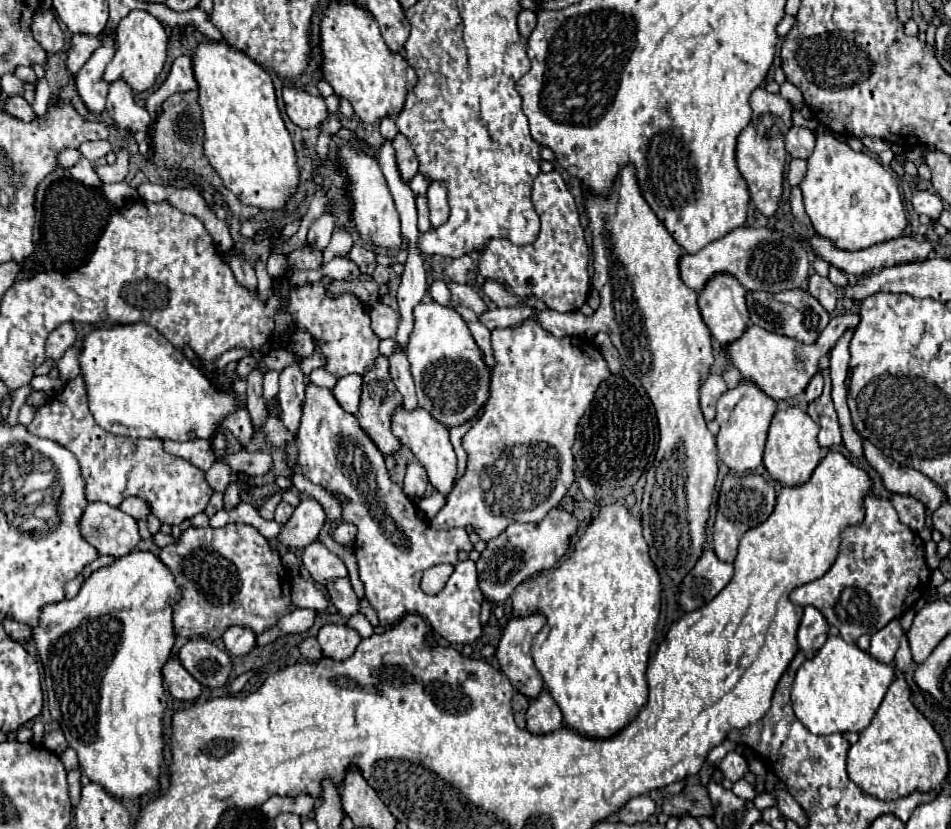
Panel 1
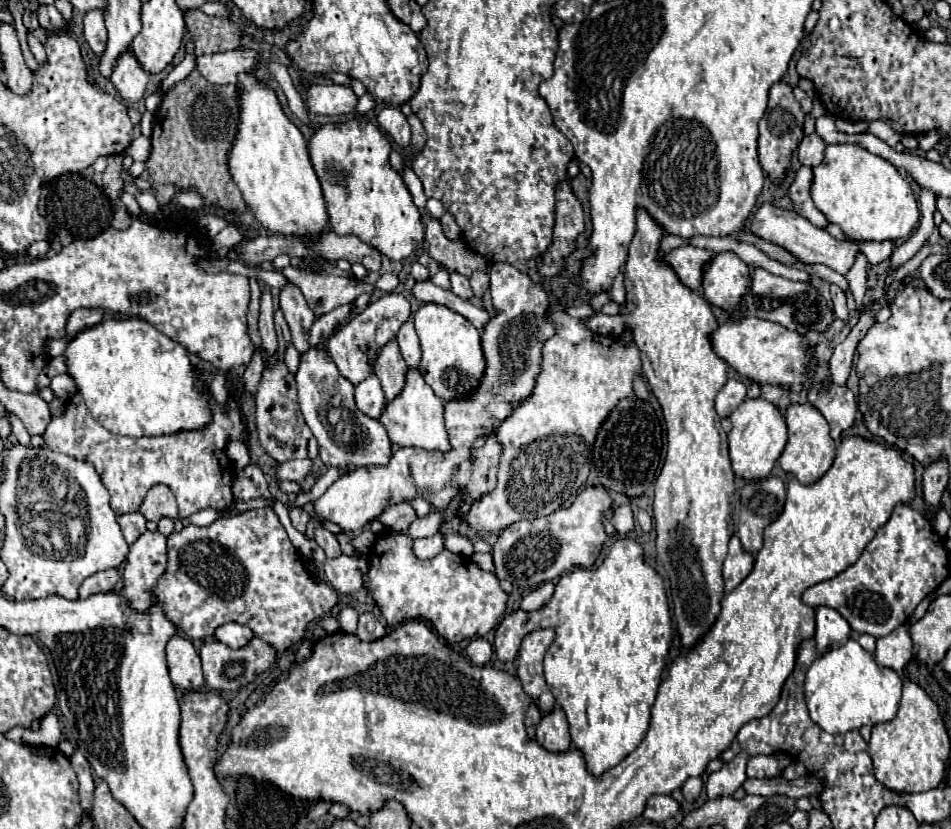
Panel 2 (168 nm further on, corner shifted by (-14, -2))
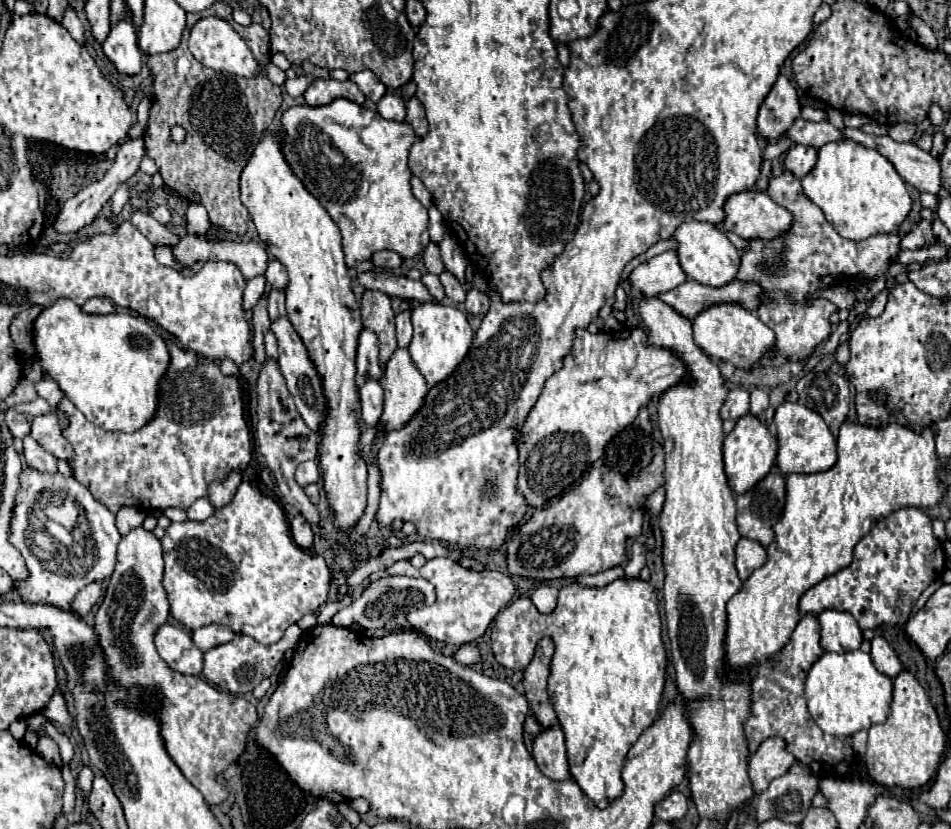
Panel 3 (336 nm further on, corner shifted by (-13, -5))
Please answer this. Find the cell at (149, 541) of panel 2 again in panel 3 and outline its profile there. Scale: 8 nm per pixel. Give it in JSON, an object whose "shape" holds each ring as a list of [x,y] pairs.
{"shape":[[[145,528],[131,530],[119,542],[117,566],[95,616],[95,630],[107,656],[107,676],[113,682],[123,686],[159,686],[163,690],[165,700],[159,708],[159,718],[165,748],[183,776],[203,794],[209,808],[215,808],[229,796],[229,790],[217,782],[217,776],[245,750],[245,736],[257,722],[257,710],[243,696],[221,692],[197,676],[173,672],[159,658],[153,642],[155,628],[169,620],[169,602],[161,578],[163,556],[159,538]]]}

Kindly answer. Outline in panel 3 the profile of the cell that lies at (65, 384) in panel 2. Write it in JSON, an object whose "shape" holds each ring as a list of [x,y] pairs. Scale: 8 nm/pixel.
{"shape":[[[43,378],[43,380],[37,384],[37,394],[39,394],[41,398],[45,398],[45,400],[51,404],[53,410],[59,406],[61,398],[65,396],[63,390],[59,388],[59,384],[55,384],[55,380],[51,380],[51,378]]]}

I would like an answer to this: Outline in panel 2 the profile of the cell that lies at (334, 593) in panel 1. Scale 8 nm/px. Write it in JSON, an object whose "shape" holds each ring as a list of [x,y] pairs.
{"shape":[[[340,555],[324,561],[326,581],[340,593],[356,593],[362,587],[362,575],[368,571],[366,557]]]}

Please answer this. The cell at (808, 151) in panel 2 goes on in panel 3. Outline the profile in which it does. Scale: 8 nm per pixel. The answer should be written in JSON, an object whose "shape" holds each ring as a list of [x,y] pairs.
{"shape":[[[795,144],[785,158],[785,168],[799,178],[807,176],[815,164],[817,164],[817,148],[813,146]]]}

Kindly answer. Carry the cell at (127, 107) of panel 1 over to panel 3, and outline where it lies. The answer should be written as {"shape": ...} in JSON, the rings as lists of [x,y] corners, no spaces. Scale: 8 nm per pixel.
{"shape":[[[131,20],[111,26],[111,32],[103,42],[103,52],[119,74],[135,76],[141,72],[143,54],[137,46],[137,28],[131,24]]]}

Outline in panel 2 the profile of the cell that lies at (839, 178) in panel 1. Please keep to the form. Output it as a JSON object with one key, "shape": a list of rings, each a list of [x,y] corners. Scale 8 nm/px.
{"shape":[[[828,145],[824,161],[812,173],[810,195],[814,205],[856,241],[908,239],[918,225],[920,211],[908,181],[894,165],[858,145]]]}

